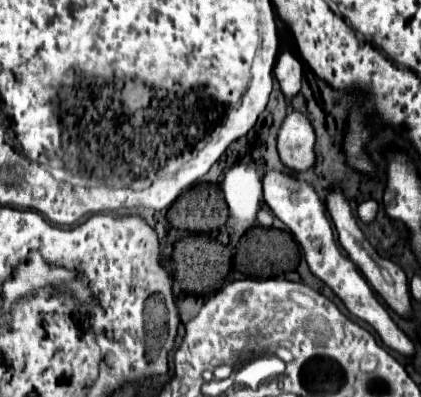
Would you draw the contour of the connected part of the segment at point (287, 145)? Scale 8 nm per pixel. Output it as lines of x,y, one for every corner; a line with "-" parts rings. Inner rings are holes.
289,108
285,122
279,130
277,150
281,162
295,174
307,172
315,164
315,132
307,116

